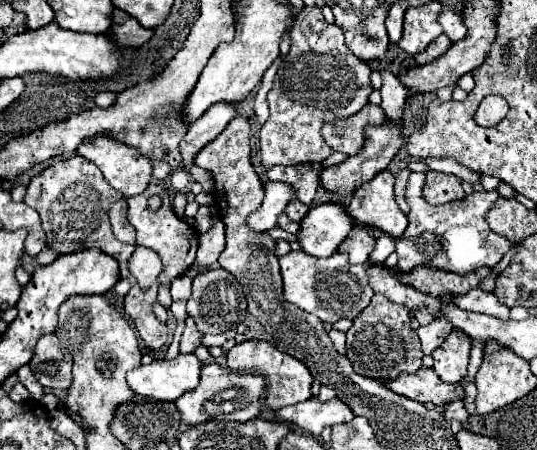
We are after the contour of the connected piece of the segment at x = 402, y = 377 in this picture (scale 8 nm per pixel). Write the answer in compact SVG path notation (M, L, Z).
M420 368L414 374L398 374L394 380L382 380L386 388L394 390L400 396L406 396L416 402L432 402L434 406L442 406L444 402L454 402L464 398L464 390L458 384L442 384L438 374L432 368Z

